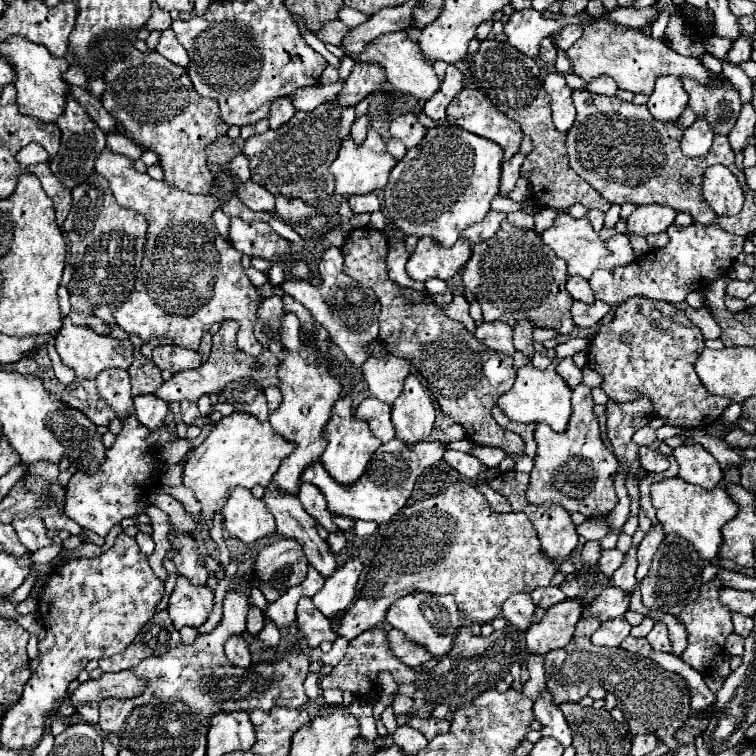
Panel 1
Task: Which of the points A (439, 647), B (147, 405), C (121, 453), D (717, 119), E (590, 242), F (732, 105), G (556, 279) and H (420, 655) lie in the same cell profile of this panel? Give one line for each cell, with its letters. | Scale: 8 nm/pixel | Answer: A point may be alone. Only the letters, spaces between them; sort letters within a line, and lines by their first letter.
A
B
C
D F
E
G
H

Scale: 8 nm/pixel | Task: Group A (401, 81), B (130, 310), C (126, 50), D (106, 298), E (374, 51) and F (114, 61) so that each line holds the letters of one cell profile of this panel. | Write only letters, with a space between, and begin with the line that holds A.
A E
B
C F
D

